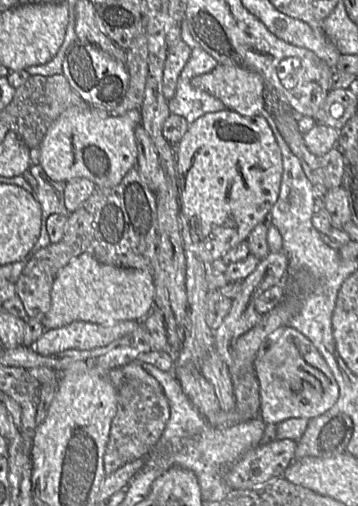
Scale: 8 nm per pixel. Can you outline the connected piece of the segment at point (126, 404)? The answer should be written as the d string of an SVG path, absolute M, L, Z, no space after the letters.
M137 379L126 380L118 388L117 412L111 422L104 454L105 473L109 475L129 461L145 458L158 442L169 417L169 402L162 390L156 391Z

